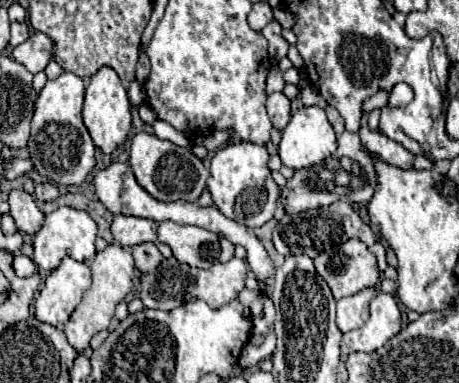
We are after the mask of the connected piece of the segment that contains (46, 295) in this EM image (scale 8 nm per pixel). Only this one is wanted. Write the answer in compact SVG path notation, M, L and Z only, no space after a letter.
M65 258L61 262L61 266L47 276L45 286L39 292L39 298L35 300L35 318L39 322L47 322L51 326L61 328L69 320L69 316L73 314L73 310L79 306L81 296L83 296L83 292L89 286L91 286L91 272L89 272L89 268L83 262Z

